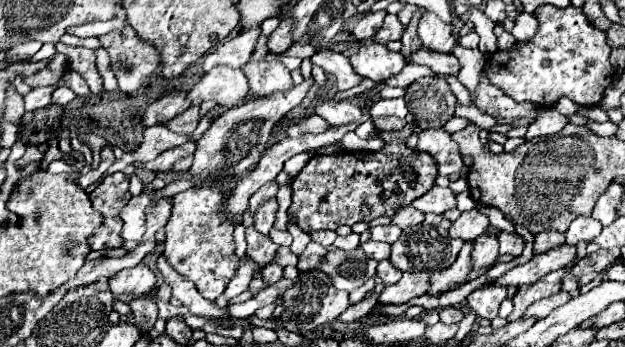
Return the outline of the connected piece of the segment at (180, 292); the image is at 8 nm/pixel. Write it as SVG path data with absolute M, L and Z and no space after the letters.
M163 254L157 258L157 268L159 268L159 272L163 274L163 280L165 280L167 284L171 284L173 296L175 296L189 312L193 312L195 316L211 318L211 320L221 320L225 328L231 328L231 326L233 326L231 318L227 316L227 308L219 308L215 302L205 300L205 298L197 292L197 288L195 288L185 276L181 276L179 272L175 272L175 270L171 268L171 264L167 264L167 258L165 258Z

